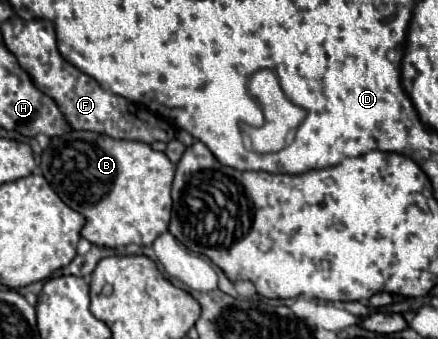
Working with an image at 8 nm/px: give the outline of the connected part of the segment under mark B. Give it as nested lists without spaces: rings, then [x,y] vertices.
[[[69,131],[51,139],[49,147],[41,155],[41,171],[61,201],[85,217],[81,237],[95,245],[123,247],[135,243],[149,247],[161,233],[167,231],[171,219],[171,183],[175,165],[165,157],[165,153],[153,151],[147,143],[117,141],[91,131]]]

